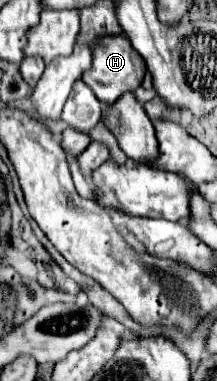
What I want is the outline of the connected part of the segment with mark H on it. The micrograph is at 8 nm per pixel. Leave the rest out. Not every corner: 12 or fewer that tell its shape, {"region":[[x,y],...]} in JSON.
{"region":[[104,36],[82,80],[100,102],[142,84],[146,62],[124,36]]}

